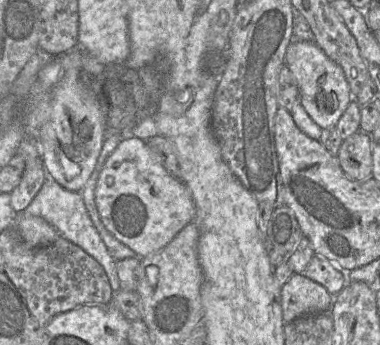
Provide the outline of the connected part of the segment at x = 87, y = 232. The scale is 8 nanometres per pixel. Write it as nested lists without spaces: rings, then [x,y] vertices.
[[[47,178],[29,206],[22,214],[18,215],[38,216],[46,220],[58,231],[61,237],[79,246],[104,268],[113,292],[120,289],[116,260],[109,254],[99,232],[94,226],[85,207],[81,192],[66,190],[56,181]]]

